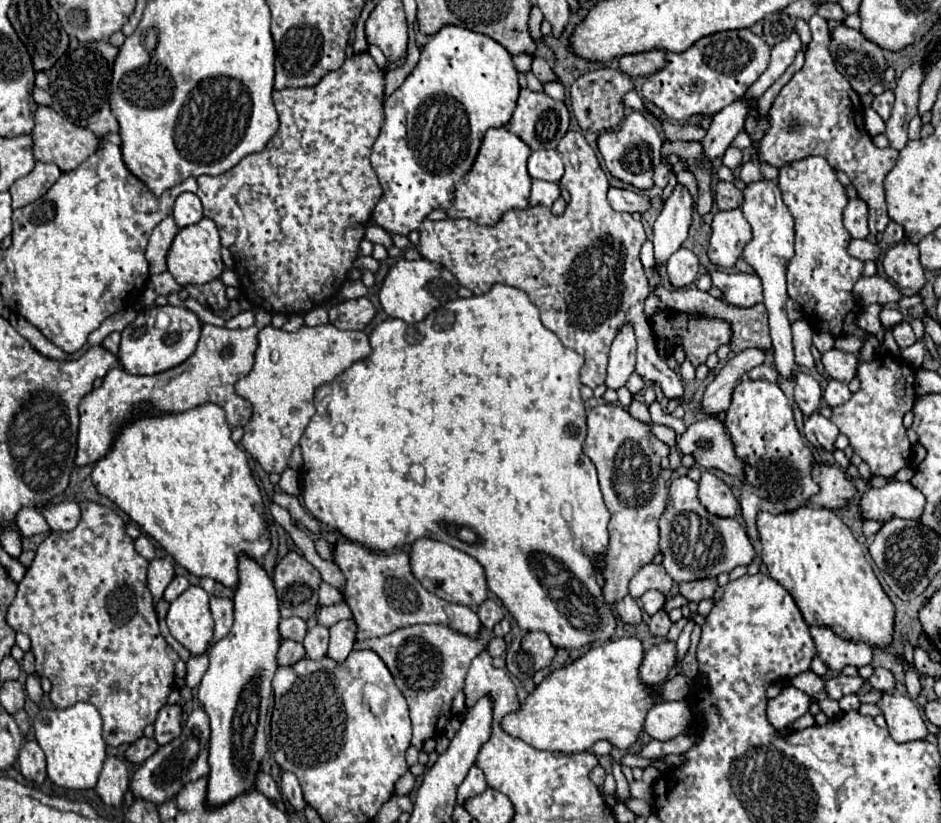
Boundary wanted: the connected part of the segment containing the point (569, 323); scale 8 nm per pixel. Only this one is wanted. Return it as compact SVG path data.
M568 131L558 143L558 155L564 161L566 173L560 179L560 185L570 193L570 203L564 215L556 217L548 207L544 206L544 221L538 221L538 207L530 207L526 211L508 211L494 227L476 225L470 219L446 219L446 221L430 221L424 219L418 233L420 243L418 251L422 257L442 263L450 269L456 279L468 287L474 295L484 295L492 289L492 285L502 283L516 289L522 289L530 295L530 301L540 309L542 323L558 335L558 339L580 353L586 361L580 371L580 380L584 385L595 389L602 385L606 378L609 349L612 339L616 337L616 329L628 321L636 329L638 339L638 363L636 371L650 383L658 383L668 399L682 397L680 377L666 365L664 359L656 353L656 339L650 329L648 319L644 317L644 299L648 297L648 279L644 275L644 267L640 265L640 247L646 241L646 233L640 221L636 221L630 213L618 213L606 201L608 179L600 167L596 151L588 145L580 131Z

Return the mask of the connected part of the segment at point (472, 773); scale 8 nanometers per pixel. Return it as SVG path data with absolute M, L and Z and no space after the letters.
M472 767L466 775L466 779L462 781L462 785L458 787L458 805L464 805L466 799L472 799L480 793L484 793L488 789L486 781L484 781L484 773L480 773L478 767Z

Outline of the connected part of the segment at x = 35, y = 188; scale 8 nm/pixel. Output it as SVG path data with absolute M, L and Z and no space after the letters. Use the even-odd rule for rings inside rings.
M38 161L36 167L22 179L18 179L10 187L12 195L12 209L20 209L36 199L40 199L62 175L62 171L54 163L42 163Z

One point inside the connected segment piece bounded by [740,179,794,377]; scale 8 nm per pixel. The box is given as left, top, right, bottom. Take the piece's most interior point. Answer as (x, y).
(772, 246)

